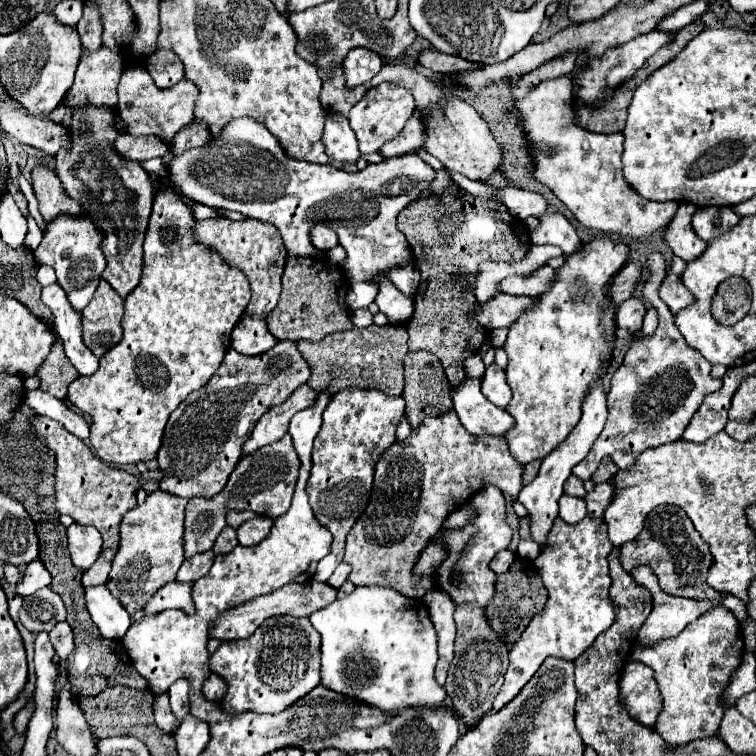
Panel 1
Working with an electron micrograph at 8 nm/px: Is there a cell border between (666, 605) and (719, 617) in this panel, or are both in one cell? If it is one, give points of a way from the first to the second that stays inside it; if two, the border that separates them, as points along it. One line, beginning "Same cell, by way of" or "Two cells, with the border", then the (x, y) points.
Two cells, with the border (676, 636), (679, 636), (680, 632), (683, 632), (684, 628), (688, 627), (688, 624), (691, 624), (696, 618), (703, 616), (708, 610), (723, 605)

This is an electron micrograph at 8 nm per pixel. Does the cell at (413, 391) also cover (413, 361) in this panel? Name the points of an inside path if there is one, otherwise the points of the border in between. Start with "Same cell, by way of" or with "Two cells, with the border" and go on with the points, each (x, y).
Same cell, by way of (415, 376)

